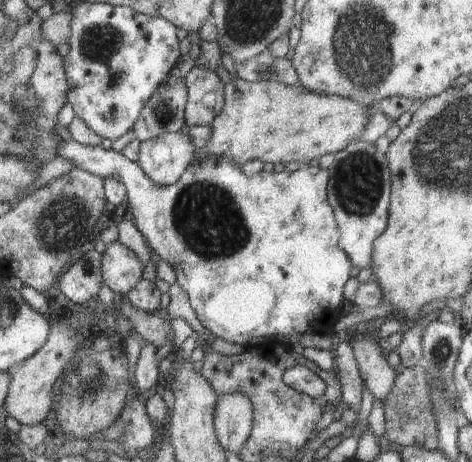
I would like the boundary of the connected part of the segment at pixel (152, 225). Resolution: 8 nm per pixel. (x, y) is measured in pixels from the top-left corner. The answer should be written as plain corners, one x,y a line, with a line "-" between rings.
60,140
58,142
58,156
70,160
74,167
85,169
88,173
93,173
96,176
106,180
106,178
114,178
118,180
126,190
126,199
131,203
132,214
134,215
134,225
142,235
148,246
153,251
157,259
168,262
174,273
176,274
176,281
180,284
180,288
188,294
190,304
200,321
200,324
207,330
208,334
214,334
218,338
222,338
229,343
234,344
247,344
253,338
268,338
273,336
279,339
282,336
291,336
298,333
310,334
320,333
333,335
334,326
336,323
345,316
344,314
344,288
347,281
351,278
352,264
350,258
340,249
338,242
340,241
340,230
333,213
333,209
327,200
327,184
329,183
329,173
326,169
320,167
310,168
308,165
301,165
298,171
288,172
284,170
276,174
276,172
258,172
256,176
248,178
242,174
241,166
236,166
228,156
214,158
206,158
200,164
190,164
186,168
186,172
182,174
182,178
172,184
172,186
156,186
152,184
150,178
145,176
144,172
140,169
137,162
131,162
126,159
120,152
113,149
105,150
103,147
86,147
74,140
65,142

